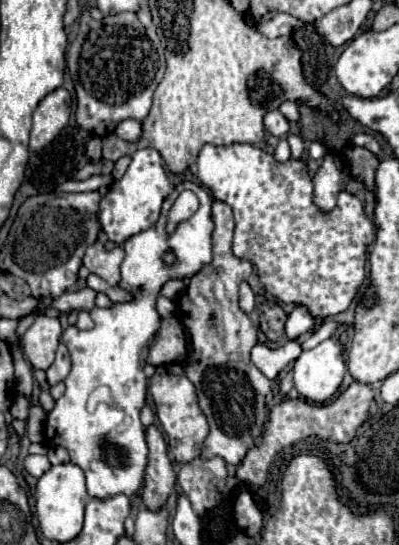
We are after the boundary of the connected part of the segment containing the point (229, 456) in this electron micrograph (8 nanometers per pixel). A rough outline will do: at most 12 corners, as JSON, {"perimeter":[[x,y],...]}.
{"perimeter":[[215,201],[213,261],[179,315],[183,367],[211,427],[201,459],[239,465],[263,431],[271,381],[239,309],[251,263]]}

